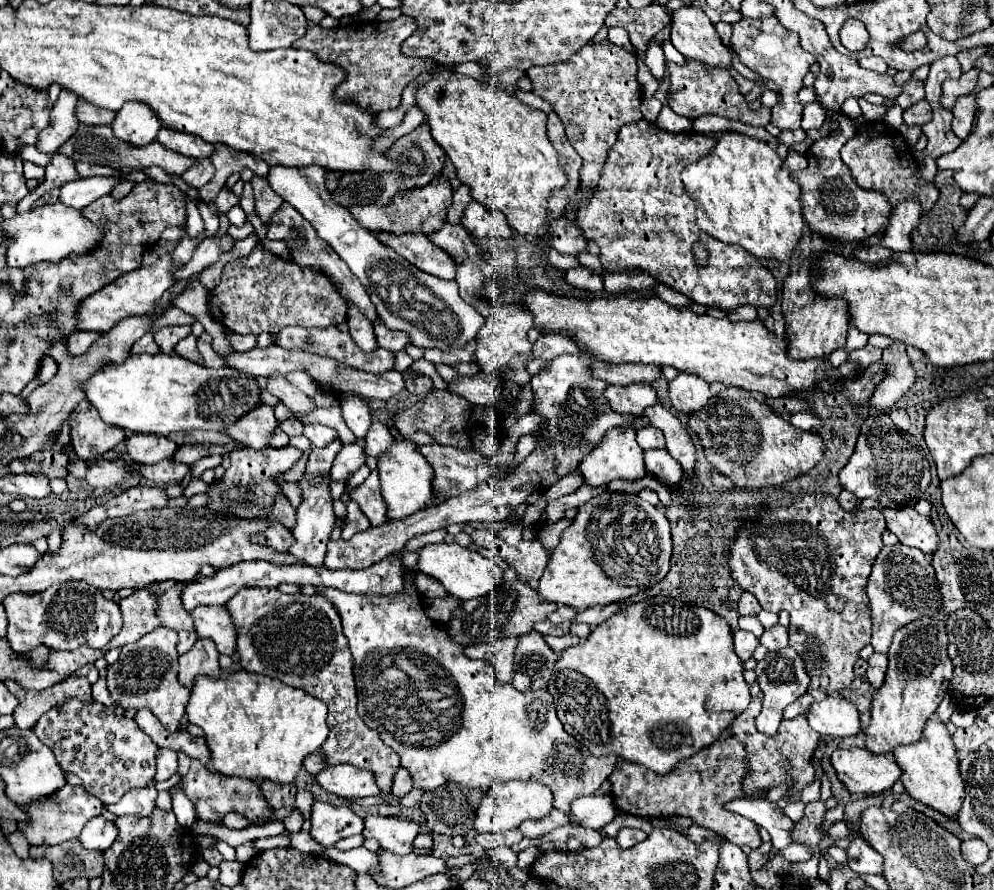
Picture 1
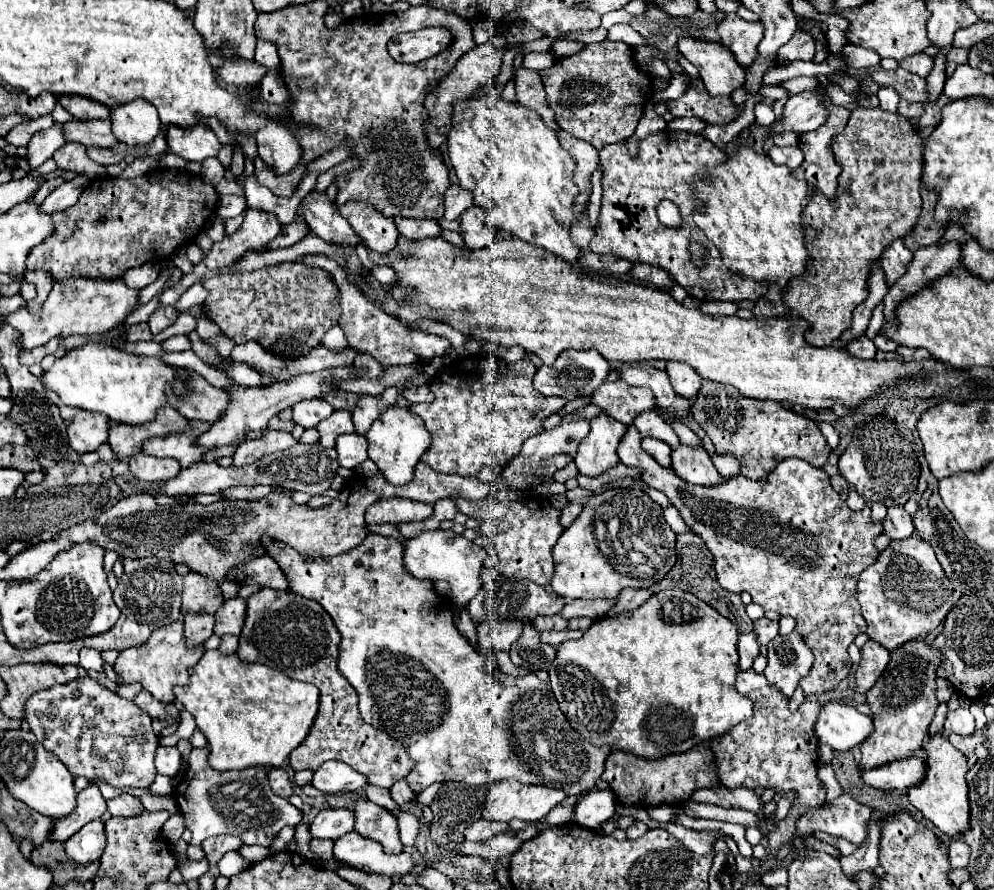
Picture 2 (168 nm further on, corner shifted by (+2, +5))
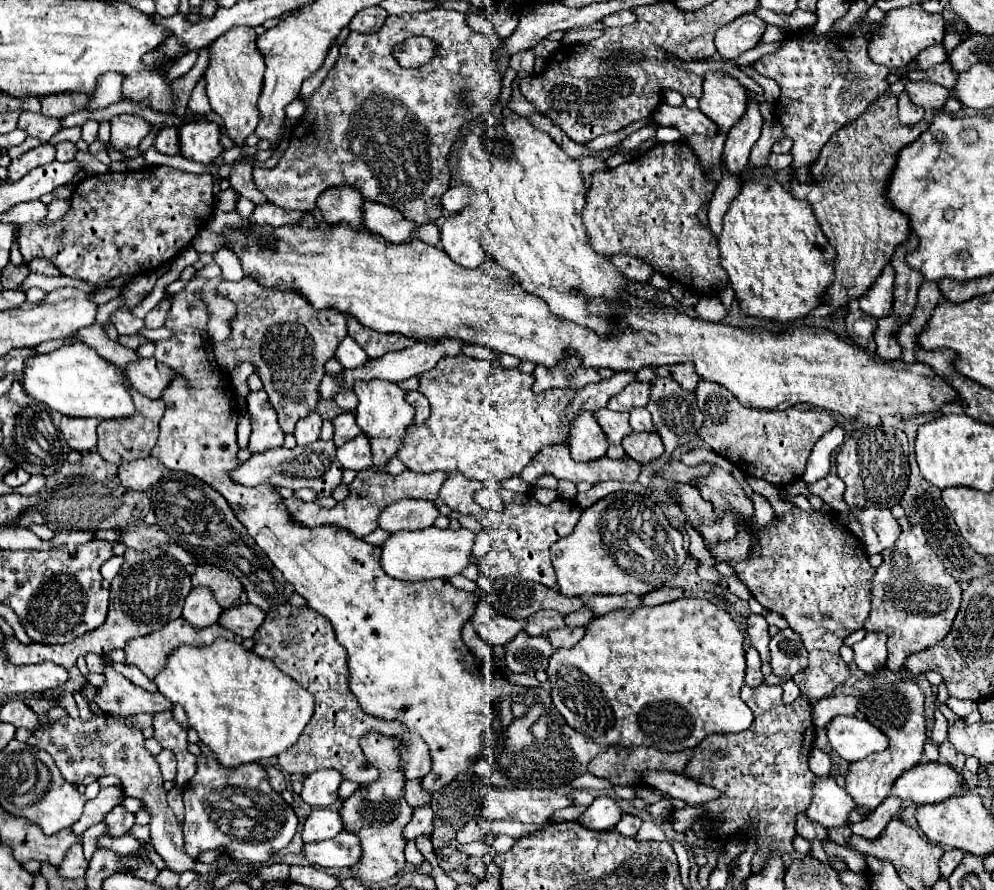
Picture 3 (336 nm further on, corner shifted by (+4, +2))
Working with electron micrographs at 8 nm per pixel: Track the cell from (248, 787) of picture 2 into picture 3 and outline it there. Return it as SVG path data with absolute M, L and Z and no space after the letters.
M200 755L196 765L198 771L184 789L184 849L188 855L196 859L202 851L218 849L236 861L266 863L292 841L298 829L298 817L292 807L274 793L262 765L246 763L224 769L214 757L206 755Z

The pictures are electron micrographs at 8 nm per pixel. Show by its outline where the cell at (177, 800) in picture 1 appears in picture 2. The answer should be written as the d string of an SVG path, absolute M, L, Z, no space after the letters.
M172 814L168 818L168 822L162 826L163 837L171 843L178 841L182 836L182 832L184 832L184 818L182 818L182 814Z

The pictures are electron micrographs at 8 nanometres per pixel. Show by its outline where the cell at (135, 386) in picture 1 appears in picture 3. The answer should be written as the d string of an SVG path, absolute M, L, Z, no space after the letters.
M84 343L64 345L52 353L36 355L24 367L22 377L24 391L48 405L54 411L70 417L96 417L104 419L124 419L136 413L132 395L128 391L130 381L124 369L108 363L108 359L100 357L92 347Z

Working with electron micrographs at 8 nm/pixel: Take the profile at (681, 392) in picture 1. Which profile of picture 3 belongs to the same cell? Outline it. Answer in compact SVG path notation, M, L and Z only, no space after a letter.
M684 363L684 365L664 365L664 367L658 367L658 375L660 377L672 377L686 391L694 391L696 385L698 385L698 381L700 381L700 377L694 371L694 365L688 365L688 363Z

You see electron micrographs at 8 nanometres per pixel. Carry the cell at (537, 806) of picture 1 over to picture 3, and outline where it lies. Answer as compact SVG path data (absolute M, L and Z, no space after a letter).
M492 789L482 801L480 816L486 821L520 821L520 823L544 823L550 815L560 809L572 805L568 795L558 795L550 789Z

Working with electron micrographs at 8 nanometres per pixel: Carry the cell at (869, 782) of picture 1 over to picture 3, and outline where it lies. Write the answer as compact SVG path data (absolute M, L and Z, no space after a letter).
M922 761L920 765L914 765L912 769L904 771L896 783L892 785L892 795L900 797L904 801L904 805L908 805L910 801L914 805L926 805L926 803L938 803L944 801L948 797L960 795L964 791L964 779L948 765L942 763L934 763L934 761Z

